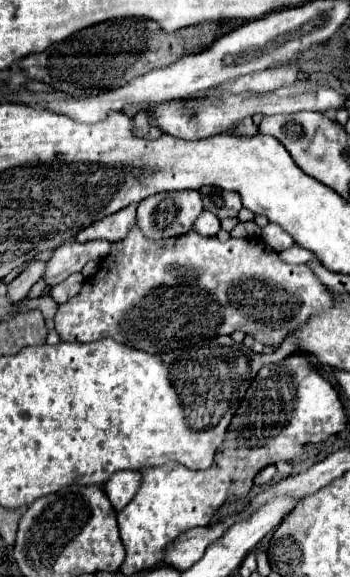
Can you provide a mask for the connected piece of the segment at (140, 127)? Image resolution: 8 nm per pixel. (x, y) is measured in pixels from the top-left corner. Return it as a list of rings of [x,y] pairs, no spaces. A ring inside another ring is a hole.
[[[139,111],[133,119],[135,123],[135,135],[141,135],[141,137],[147,137],[151,133],[151,125],[147,121],[147,113],[145,111]]]

